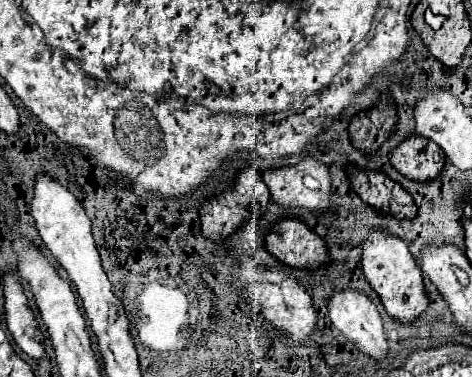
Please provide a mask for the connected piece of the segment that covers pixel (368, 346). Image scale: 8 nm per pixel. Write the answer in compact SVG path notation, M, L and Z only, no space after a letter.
M345 290L345 292L339 292L331 298L329 302L329 318L333 322L333 326L345 334L345 338L365 356L373 358L373 360L381 360L389 354L389 344L387 344L387 336L383 332L383 322L381 322L381 316L379 312L375 310L375 304L359 294L359 292L351 292L351 290Z

